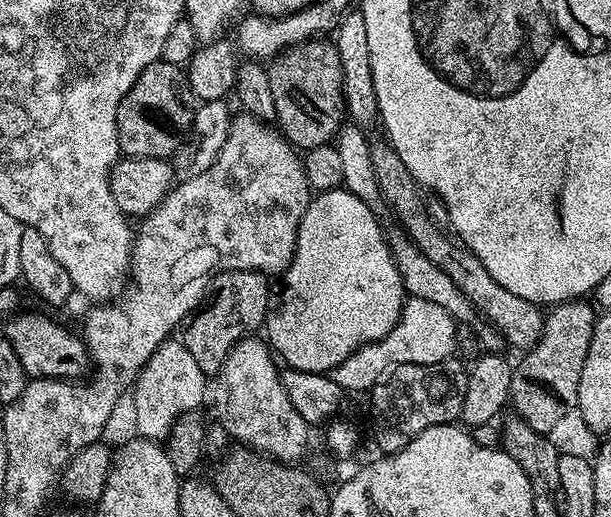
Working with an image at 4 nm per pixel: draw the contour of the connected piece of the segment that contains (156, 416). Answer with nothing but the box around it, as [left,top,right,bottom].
[132,338,208,442]

